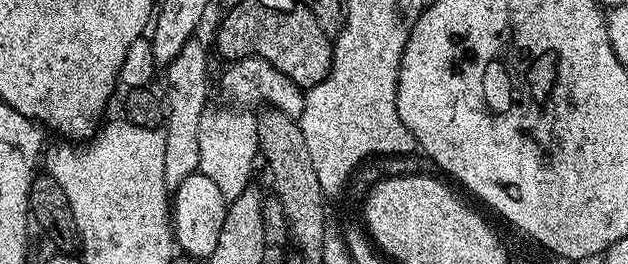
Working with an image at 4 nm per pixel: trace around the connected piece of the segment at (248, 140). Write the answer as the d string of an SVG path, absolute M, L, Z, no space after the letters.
M209 108L200 120L198 131L198 155L200 156L199 172L206 175L206 179L220 188L222 195L229 203L242 191L249 188L252 168L256 165L256 157L261 156L260 140L256 117L253 114L239 113L236 109Z

